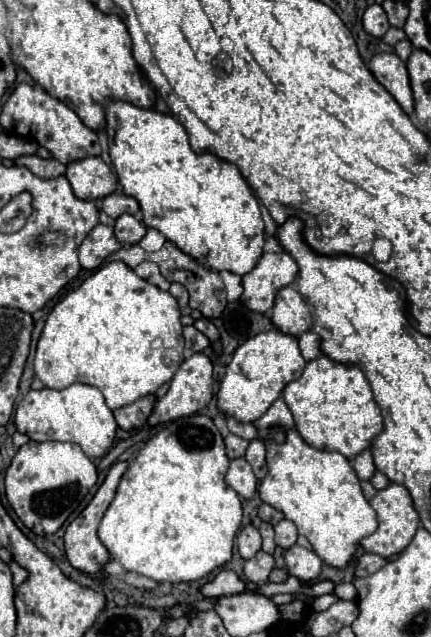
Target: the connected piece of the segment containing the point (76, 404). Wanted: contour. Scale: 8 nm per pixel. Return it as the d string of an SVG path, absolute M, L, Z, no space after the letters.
M72 384L64 390L30 390L16 406L16 428L28 434L36 442L72 442L82 448L88 458L104 456L116 438L116 420L112 410L106 406L104 396L98 388L88 384Z

